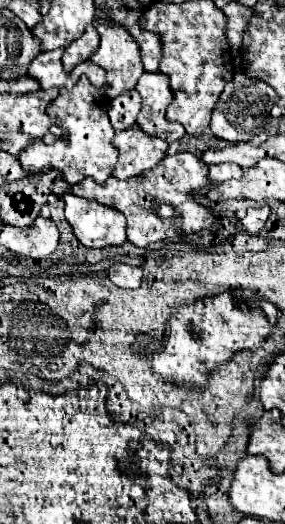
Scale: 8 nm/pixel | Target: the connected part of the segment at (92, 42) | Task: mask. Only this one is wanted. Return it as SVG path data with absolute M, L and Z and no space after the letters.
M91 24L91 26L87 26L87 32L85 32L79 40L75 40L71 46L65 48L63 58L61 58L65 72L71 74L71 70L73 70L77 64L89 60L89 56L97 50L97 46L99 46L99 34L97 34L95 26Z

